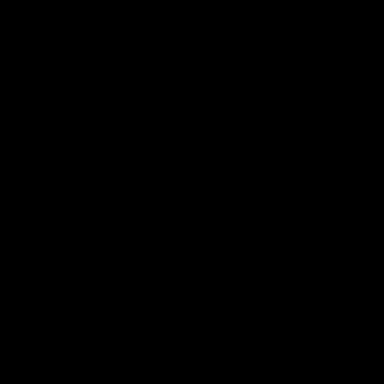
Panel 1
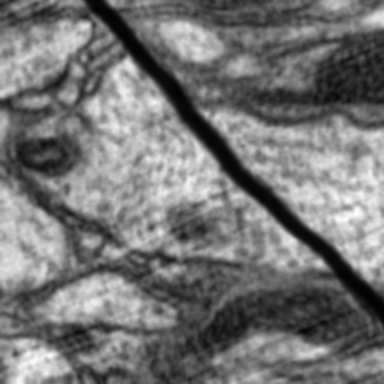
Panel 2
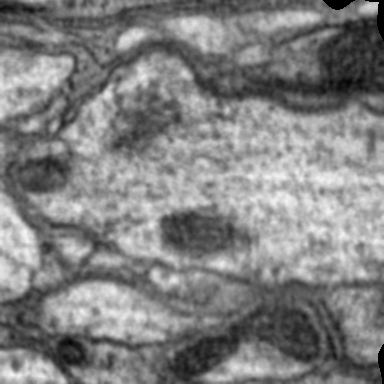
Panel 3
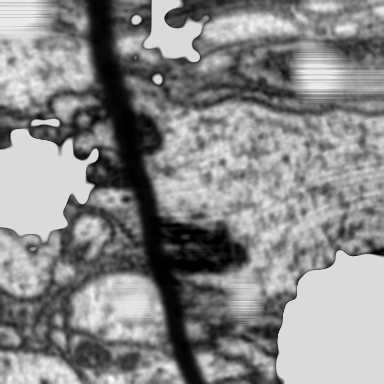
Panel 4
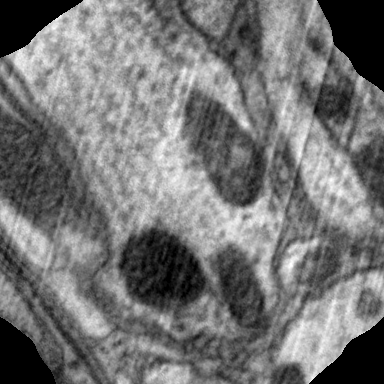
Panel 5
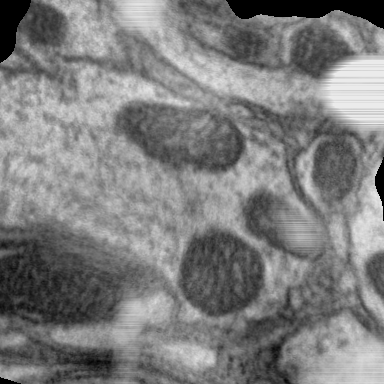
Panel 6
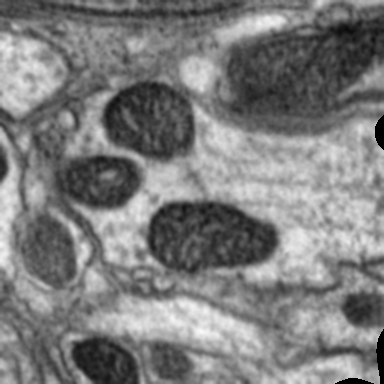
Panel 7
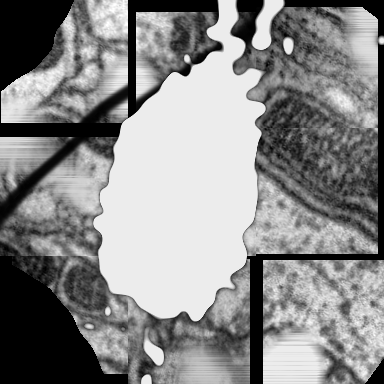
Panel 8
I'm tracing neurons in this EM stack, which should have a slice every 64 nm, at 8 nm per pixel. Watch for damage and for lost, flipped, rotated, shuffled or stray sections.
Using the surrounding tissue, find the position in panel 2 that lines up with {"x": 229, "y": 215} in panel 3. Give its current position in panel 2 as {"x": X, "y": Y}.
{"x": 239, "y": 205}

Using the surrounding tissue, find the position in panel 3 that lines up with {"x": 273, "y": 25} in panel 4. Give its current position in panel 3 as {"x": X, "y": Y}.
{"x": 291, "y": 20}

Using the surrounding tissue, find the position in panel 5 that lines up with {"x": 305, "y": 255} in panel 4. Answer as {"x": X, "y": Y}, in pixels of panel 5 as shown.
{"x": 170, "y": 49}

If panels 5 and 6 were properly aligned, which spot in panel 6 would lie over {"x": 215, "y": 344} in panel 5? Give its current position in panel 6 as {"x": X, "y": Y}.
{"x": 307, "y": 293}

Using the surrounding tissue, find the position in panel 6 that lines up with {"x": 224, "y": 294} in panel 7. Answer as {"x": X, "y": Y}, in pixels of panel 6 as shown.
{"x": 179, "y": 84}

